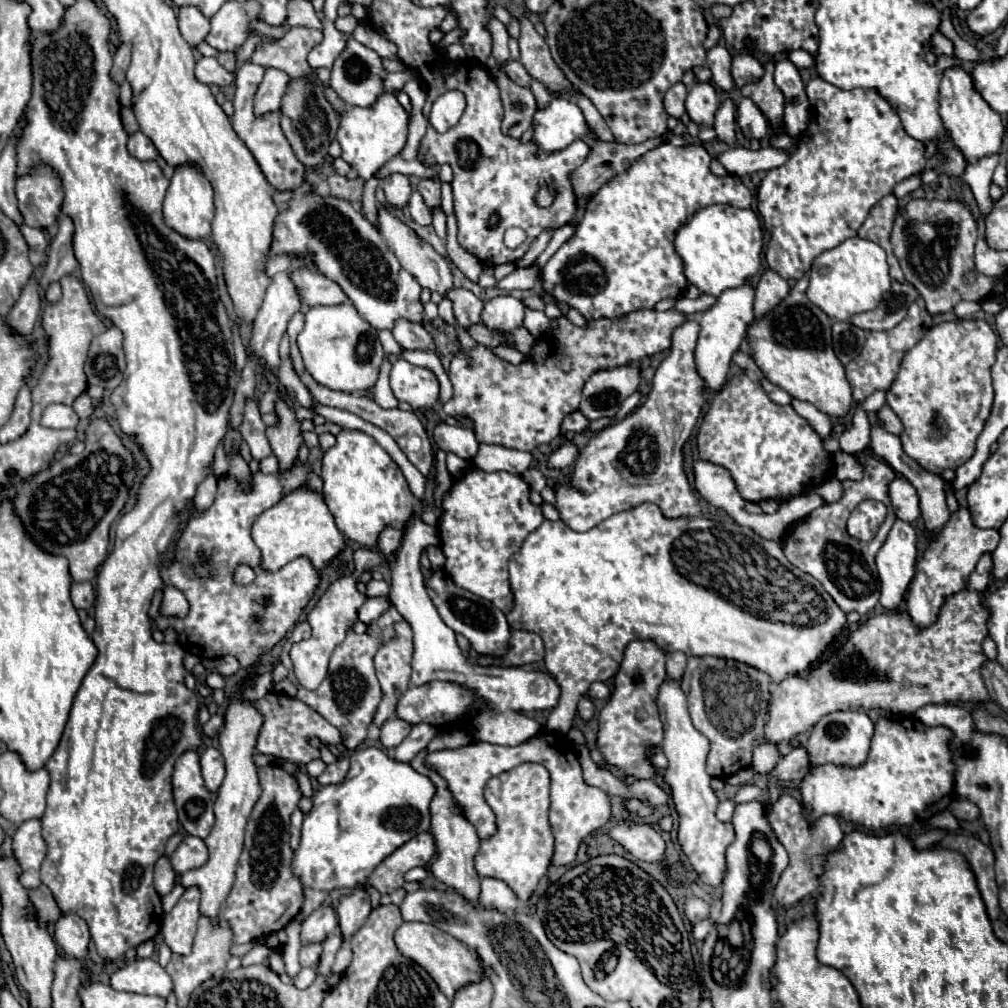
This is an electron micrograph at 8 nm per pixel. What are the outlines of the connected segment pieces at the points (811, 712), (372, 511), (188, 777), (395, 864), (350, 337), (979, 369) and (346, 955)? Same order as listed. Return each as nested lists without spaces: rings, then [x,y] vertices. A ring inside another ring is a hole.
[[[962,590],[946,598],[940,608],[940,616],[934,626],[926,630],[914,628],[908,614],[898,610],[878,614],[856,630],[850,630],[840,642],[832,646],[816,664],[808,676],[788,676],[784,682],[772,686],[770,704],[766,712],[766,740],[770,744],[786,742],[798,734],[804,734],[812,728],[822,716],[838,710],[856,710],[856,708],[884,708],[892,714],[906,712],[914,714],[926,704],[944,704],[944,702],[992,702],[984,680],[980,676],[986,656],[982,652],[982,640],[988,636],[990,608],[982,602],[984,592]]]
[[[342,430],[336,446],[328,448],[322,460],[324,502],[330,508],[338,530],[366,548],[378,546],[378,536],[386,528],[404,530],[420,500],[412,494],[400,466],[366,432]]]
[[[188,750],[178,758],[174,766],[172,784],[180,824],[188,834],[206,838],[214,824],[214,804],[210,792],[204,786],[196,752]]]
[[[430,832],[414,836],[410,842],[400,846],[388,858],[384,858],[378,868],[368,876],[368,884],[374,886],[380,894],[390,894],[396,888],[404,886],[404,874],[410,868],[426,866],[436,852],[436,844]]]
[[[350,302],[338,306],[312,306],[306,312],[304,330],[298,334],[298,348],[308,374],[318,384],[340,392],[372,390],[384,362],[378,330],[374,330]]]
[[[952,320],[932,326],[926,336],[904,354],[896,380],[886,392],[886,404],[902,420],[904,432],[900,434],[904,452],[916,460],[924,470],[942,474],[946,468],[956,470],[974,454],[976,440],[990,416],[994,390],[990,368],[998,348],[998,336],[986,324],[986,320]]]
[[[349,946],[341,947],[336,954],[335,963],[332,968],[334,973],[341,974],[351,963],[353,952]]]

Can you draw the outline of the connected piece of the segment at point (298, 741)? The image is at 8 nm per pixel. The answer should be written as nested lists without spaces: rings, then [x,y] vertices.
[[[270,692],[264,698],[256,700],[256,706],[264,714],[264,726],[256,744],[258,752],[262,754],[272,754],[276,758],[290,760],[296,764],[308,764],[310,760],[320,758],[320,750],[310,746],[310,738],[318,738],[324,746],[338,746],[342,742],[340,732],[298,698],[290,698],[288,694],[280,692]]]

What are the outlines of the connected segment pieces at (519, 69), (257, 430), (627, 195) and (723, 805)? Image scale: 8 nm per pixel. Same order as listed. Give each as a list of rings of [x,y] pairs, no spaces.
[[[510,60],[506,66],[504,66],[504,70],[508,70],[508,76],[518,84],[518,86],[524,86],[524,88],[530,88],[530,74],[526,72],[526,68],[520,64],[520,62],[516,62],[516,60]]]
[[[248,398],[246,406],[244,406],[244,418],[240,424],[240,434],[248,442],[252,458],[256,458],[256,460],[262,460],[272,454],[270,444],[264,436],[264,430],[266,430],[266,424],[260,420],[258,404],[256,404],[256,400]]]
[[[670,142],[656,150],[646,152],[626,172],[616,174],[600,192],[588,202],[582,222],[574,236],[564,242],[558,252],[542,266],[540,284],[558,304],[576,308],[586,318],[620,318],[636,310],[654,308],[664,298],[678,298],[688,286],[684,274],[684,262],[674,248],[676,232],[692,218],[700,208],[712,204],[734,204],[748,208],[752,202],[750,190],[740,182],[738,176],[718,178],[710,172],[710,154],[702,144],[690,144],[676,148]]]
[[[724,800],[718,804],[718,812],[716,816],[722,820],[722,822],[730,822],[732,820],[732,814],[734,814],[734,808],[736,808],[736,802],[734,800]]]

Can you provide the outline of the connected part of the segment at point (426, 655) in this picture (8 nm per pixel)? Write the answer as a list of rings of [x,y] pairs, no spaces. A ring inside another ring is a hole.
[[[412,520],[406,528],[406,538],[400,546],[400,552],[396,554],[396,560],[394,560],[394,566],[392,566],[392,588],[390,588],[390,600],[392,600],[392,606],[402,614],[402,618],[412,626],[412,632],[414,632],[414,656],[412,656],[412,680],[410,684],[412,686],[422,686],[426,682],[432,682],[432,680],[442,680],[442,682],[456,682],[464,688],[470,688],[476,698],[480,698],[480,710],[474,712],[468,720],[468,728],[470,728],[470,734],[476,738],[476,740],[482,740],[482,742],[490,742],[490,744],[502,744],[502,746],[514,746],[518,744],[520,740],[516,740],[516,736],[510,736],[510,724],[514,726],[514,718],[516,718],[516,712],[520,710],[550,710],[556,706],[558,702],[558,696],[560,696],[560,686],[556,684],[556,680],[550,676],[550,674],[544,674],[544,672],[538,672],[538,670],[524,670],[524,668],[518,668],[518,666],[496,666],[496,664],[490,664],[490,666],[480,666],[480,664],[474,664],[470,658],[466,658],[458,644],[456,644],[456,636],[450,634],[452,630],[444,624],[444,620],[440,618],[438,610],[434,608],[428,592],[426,592],[426,584],[424,584],[424,576],[422,576],[422,570],[420,570],[420,554],[422,554],[422,548],[424,546],[434,546],[438,544],[438,530],[434,526],[428,526],[426,522],[422,520]]]

